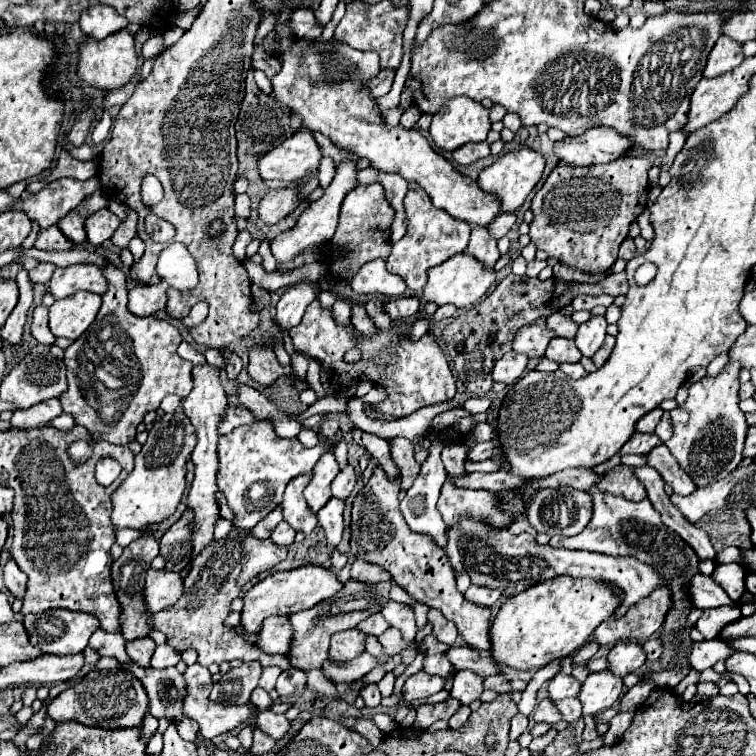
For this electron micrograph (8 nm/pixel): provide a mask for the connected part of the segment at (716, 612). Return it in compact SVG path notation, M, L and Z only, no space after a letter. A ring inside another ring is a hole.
M724 605L724 607L718 607L718 609L704 609L700 619L696 621L696 629L706 639L716 639L728 623L734 623L740 617L742 617L740 607L734 607L734 605Z

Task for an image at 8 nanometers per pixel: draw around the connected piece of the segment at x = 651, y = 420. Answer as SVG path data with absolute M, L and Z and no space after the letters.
M656 407L654 411L650 411L650 413L646 413L644 417L640 417L638 423L636 423L636 431L640 431L640 433L654 433L654 427L658 425L662 413L664 413L664 411L662 411L660 407Z

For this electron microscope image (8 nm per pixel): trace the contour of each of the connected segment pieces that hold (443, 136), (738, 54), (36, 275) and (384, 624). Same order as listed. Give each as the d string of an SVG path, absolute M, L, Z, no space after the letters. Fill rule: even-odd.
M450 97L432 117L430 135L442 151L454 151L470 141L484 141L490 131L488 109L470 97Z
M722 35L708 55L704 77L718 77L718 75L738 67L742 61L744 61L742 43L730 39L728 35Z
M38 263L32 271L28 271L28 277L32 283L48 283L52 273L54 273L54 265L52 263Z
M374 613L374 615L370 615L366 621L362 621L360 625L358 625L358 629L362 629L364 633L368 633L368 635L382 635L386 629L390 629L390 625L388 625L388 621L380 615L380 613Z

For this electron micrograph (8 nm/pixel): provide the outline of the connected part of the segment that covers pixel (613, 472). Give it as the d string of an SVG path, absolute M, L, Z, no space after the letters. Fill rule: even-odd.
M618 465L604 473L604 477L598 481L600 491L608 491L612 495L622 495L630 501L642 501L646 497L646 489L636 479L632 467Z

